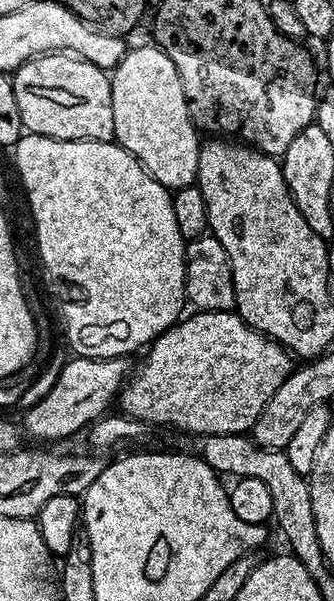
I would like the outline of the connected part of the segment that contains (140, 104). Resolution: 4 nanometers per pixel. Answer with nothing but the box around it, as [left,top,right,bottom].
[111,44,203,191]

